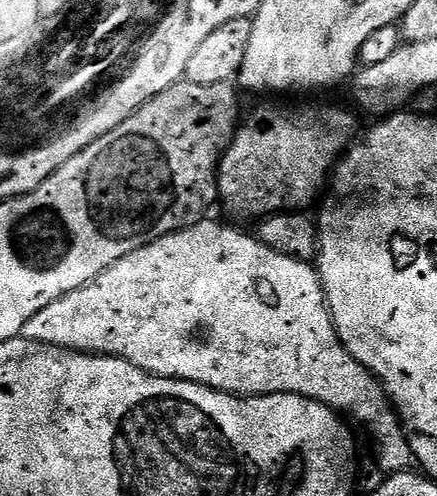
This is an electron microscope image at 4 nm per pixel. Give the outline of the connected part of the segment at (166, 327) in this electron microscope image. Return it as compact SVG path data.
M204 218L197 224L181 229L180 232L170 232L165 238L154 240L153 243L141 250L133 250L133 254L121 258L116 264L105 269L99 275L98 280L65 294L57 302L45 306L45 310L33 314L33 318L29 318L29 322L25 322L21 333L22 339L32 340L38 344L52 344L55 348L72 352L116 356L154 376L204 384L209 388L216 388L219 392L227 392L231 396L268 396L274 392L288 392L316 400L326 404L328 408L335 409L340 414L348 412L357 423L364 424L371 431L372 438L379 443L379 449L376 450L375 456L379 459L380 466L384 468L384 473L394 474L408 471L412 467L413 457L411 444L407 441L407 433L404 432L391 401L387 399L387 392L379 383L379 377L371 373L365 366L361 366L361 362L357 362L357 358L349 355L345 346L340 342L335 324L331 320L331 311L327 308L327 299L323 293L323 283L319 281L318 271L308 261L294 260L285 254L277 254L273 250L269 250L269 246L262 244L254 235L246 236L245 233L238 232L235 228L226 228L225 225L218 224L217 221L211 219Z

